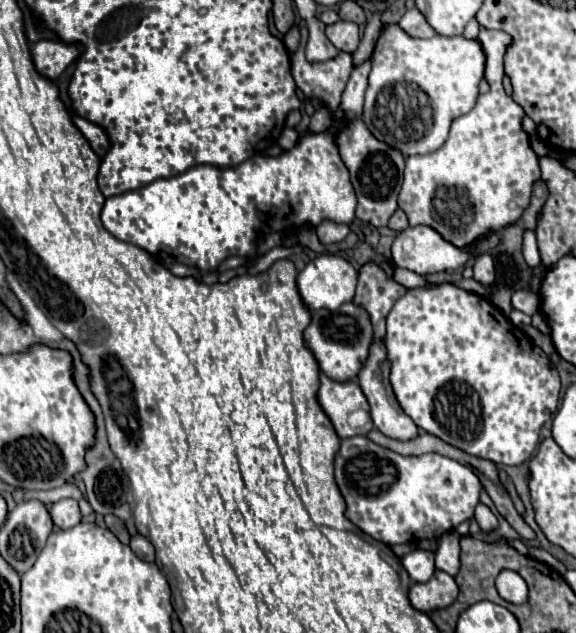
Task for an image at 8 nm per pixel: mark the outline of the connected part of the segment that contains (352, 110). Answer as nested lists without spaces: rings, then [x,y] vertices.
[[[372,57],[366,59],[364,63],[356,65],[352,75],[350,75],[350,81],[346,85],[346,91],[344,91],[344,97],[342,97],[342,105],[340,105],[340,109],[344,109],[348,113],[348,117],[360,117],[360,113],[362,113],[364,91],[368,87],[370,67],[372,67]]]

